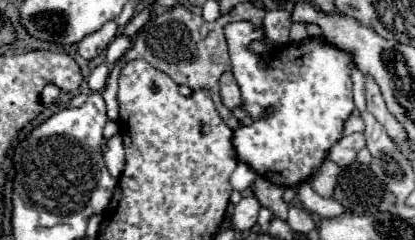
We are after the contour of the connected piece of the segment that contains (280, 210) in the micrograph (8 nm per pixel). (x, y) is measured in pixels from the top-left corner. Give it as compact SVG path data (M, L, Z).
M259 176L255 180L255 198L259 198L261 204L265 204L267 208L271 208L277 218L287 220L289 206L283 202L283 192L285 192L283 186L277 186L277 184L269 182L263 176Z

